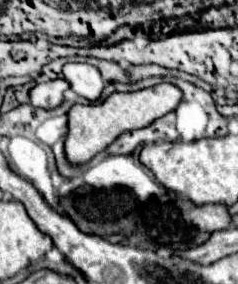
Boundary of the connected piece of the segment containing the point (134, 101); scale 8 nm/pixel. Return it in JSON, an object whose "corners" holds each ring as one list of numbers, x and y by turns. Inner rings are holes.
{"corners":[[162,82,152,88,136,90,136,92,114,92,102,102,74,104,68,112,68,136,66,136,66,158,70,164,84,164,102,152,108,144,112,144,122,132,136,130,152,124,152,120,176,110,182,100,182,90,174,84]]}

